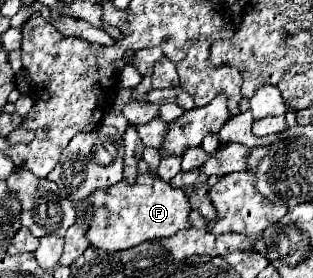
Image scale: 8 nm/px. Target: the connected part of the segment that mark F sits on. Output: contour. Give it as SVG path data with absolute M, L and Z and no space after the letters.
M144 160L138 162L138 176L134 184L120 180L116 186L98 188L84 202L90 204L86 216L90 226L86 238L94 248L100 250L116 250L116 252L128 250L132 246L138 246L140 242L172 236L178 230L190 226L188 222L190 204L184 190L172 188L168 182L150 174Z

